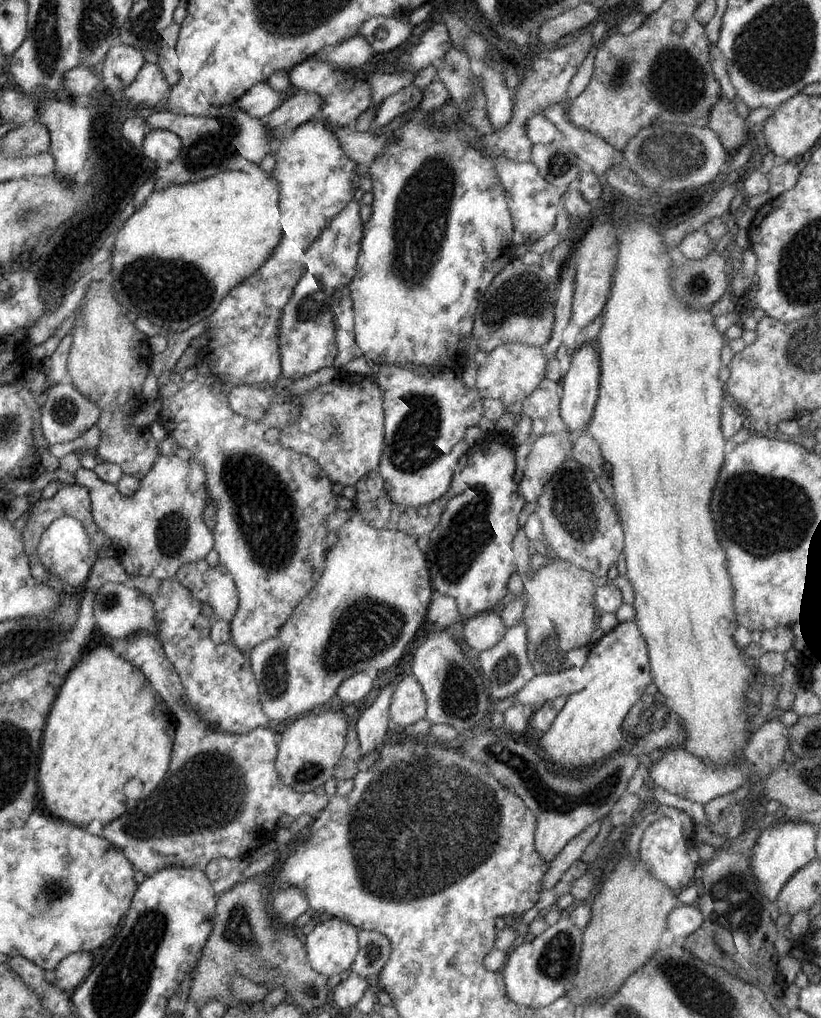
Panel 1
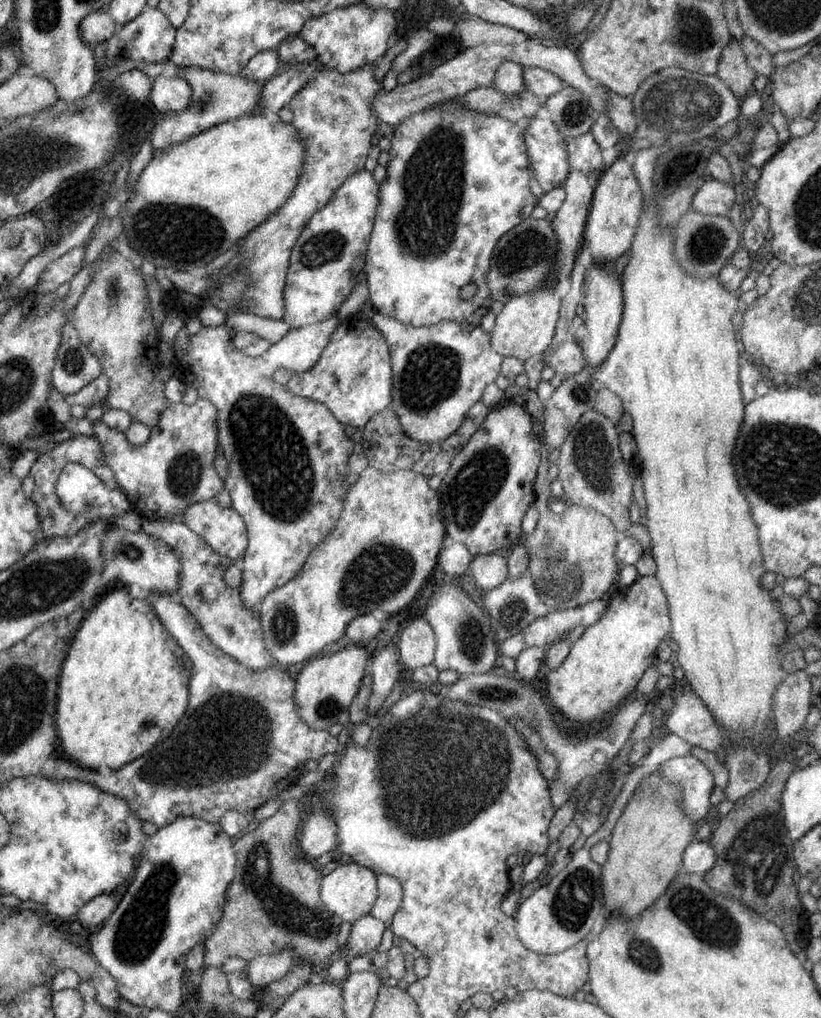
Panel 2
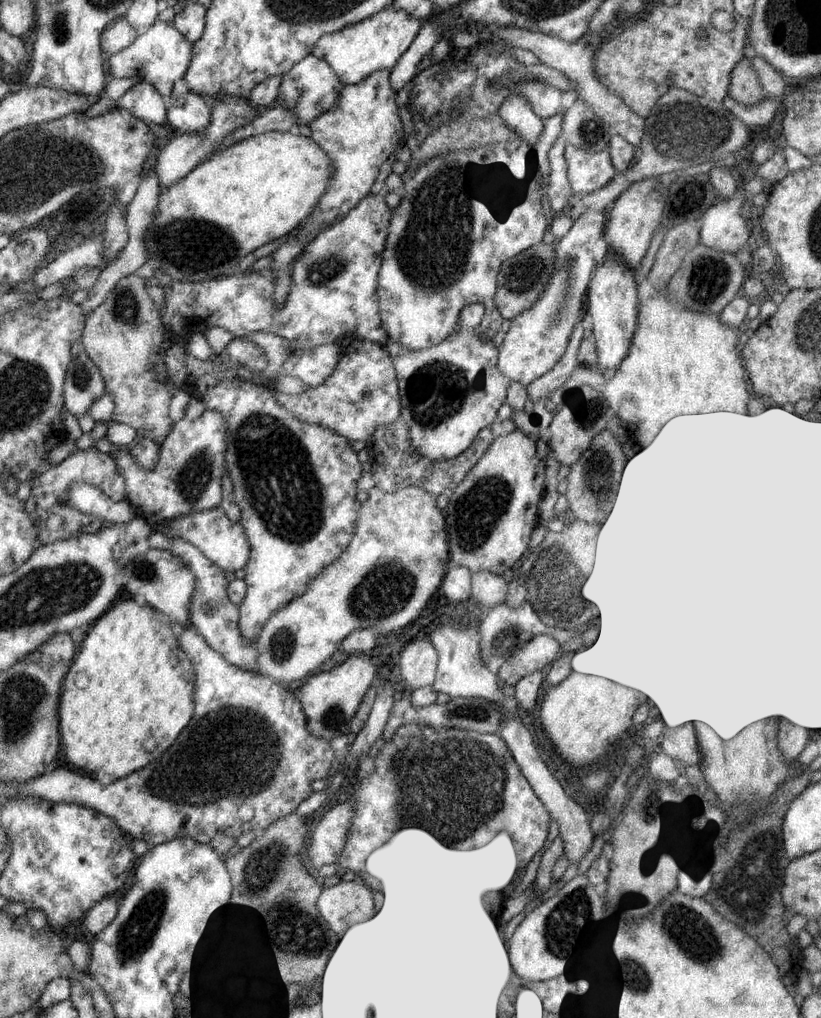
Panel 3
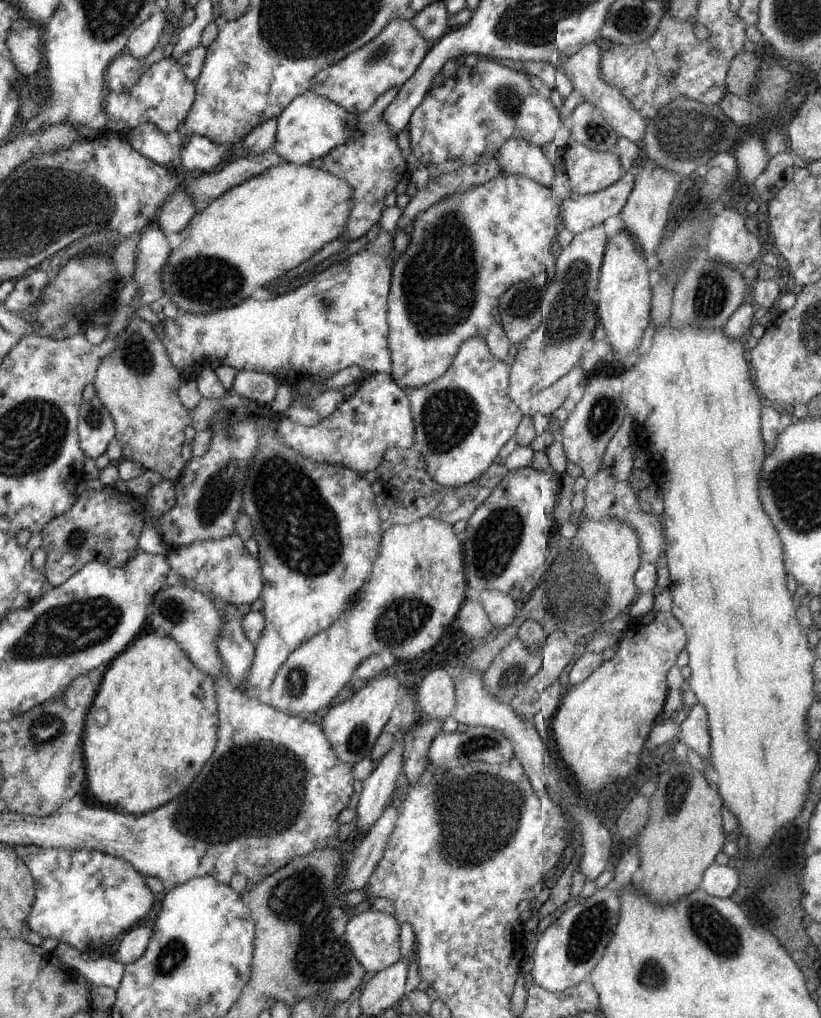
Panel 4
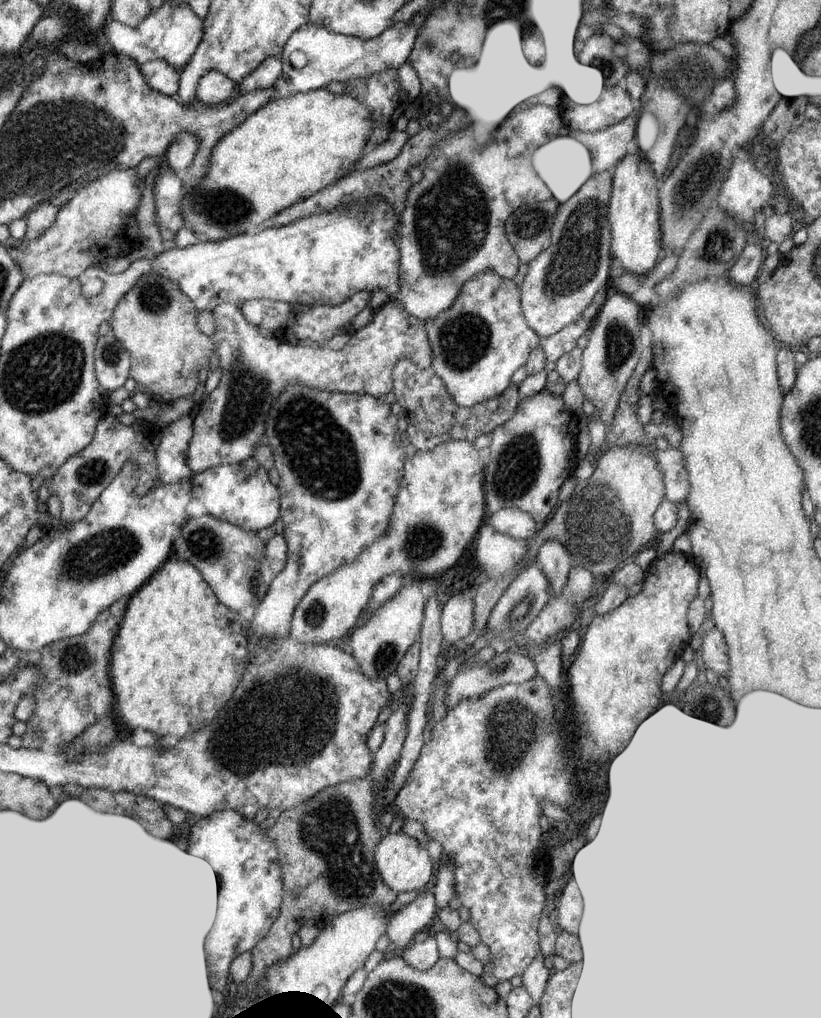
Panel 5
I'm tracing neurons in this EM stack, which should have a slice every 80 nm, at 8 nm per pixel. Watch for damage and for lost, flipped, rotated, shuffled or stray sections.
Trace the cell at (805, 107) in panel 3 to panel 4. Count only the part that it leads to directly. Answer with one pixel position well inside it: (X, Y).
(816, 131)

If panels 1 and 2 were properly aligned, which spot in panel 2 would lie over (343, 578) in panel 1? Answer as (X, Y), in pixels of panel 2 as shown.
(352, 521)

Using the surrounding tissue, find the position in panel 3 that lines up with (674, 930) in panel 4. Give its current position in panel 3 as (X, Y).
(651, 927)

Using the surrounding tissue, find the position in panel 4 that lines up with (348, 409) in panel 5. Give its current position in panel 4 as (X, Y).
(334, 483)

